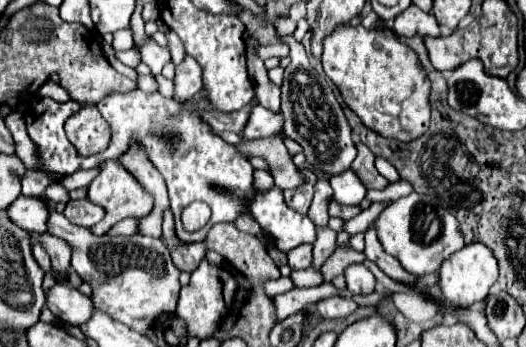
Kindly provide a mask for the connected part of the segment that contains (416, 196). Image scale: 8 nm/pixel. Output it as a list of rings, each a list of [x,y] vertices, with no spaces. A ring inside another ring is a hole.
[[[411,192],[409,196],[391,202],[377,216],[373,228],[383,250],[395,256],[401,262],[401,266],[415,276],[437,272],[443,260],[447,260],[453,252],[465,246],[457,218],[447,208],[435,204],[431,196],[419,192]]]

